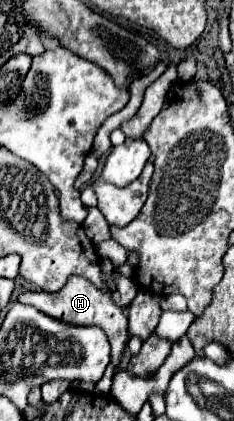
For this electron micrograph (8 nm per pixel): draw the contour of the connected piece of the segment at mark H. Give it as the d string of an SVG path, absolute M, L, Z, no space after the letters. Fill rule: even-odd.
M69 277L69 281L65 283L65 287L57 293L47 293L47 291L25 291L17 297L17 301L25 303L25 305L31 305L35 309L39 309L41 313L53 317L53 319L59 319L59 321L65 321L69 325L95 325L99 329L105 331L109 343L111 343L111 359L103 377L96 383L94 394L106 396L109 395L109 389L112 386L112 380L114 376L114 369L121 359L121 353L125 349L125 343L129 339L129 333L127 333L127 317L123 315L123 309L113 301L111 293L109 291L103 291L103 289L97 289L89 279L85 277Z

